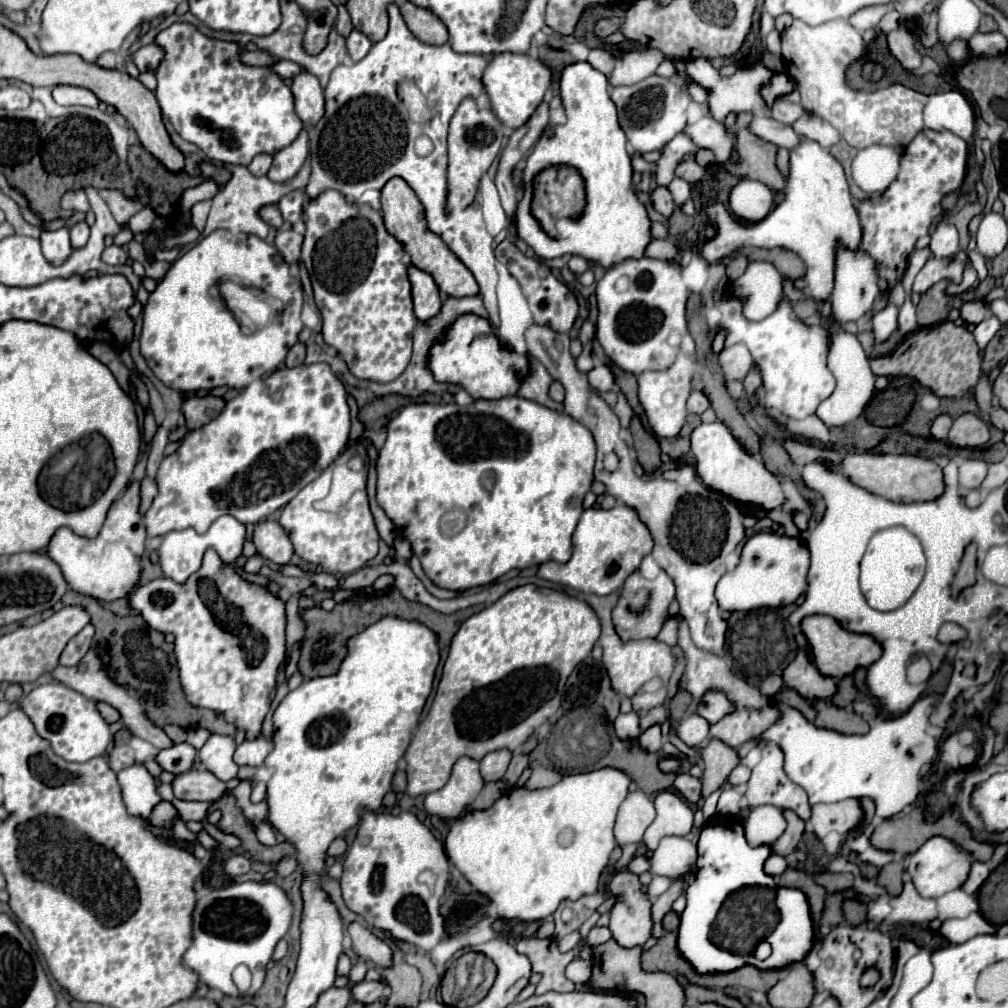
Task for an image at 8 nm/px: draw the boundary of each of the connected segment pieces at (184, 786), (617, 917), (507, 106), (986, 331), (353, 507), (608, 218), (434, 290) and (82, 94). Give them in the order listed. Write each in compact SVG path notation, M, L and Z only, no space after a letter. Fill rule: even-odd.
M206 768L188 770L174 780L174 794L182 800L202 800L202 802L216 802L226 792L226 784L218 780Z
M620 870L610 888L616 888L616 894L622 896L620 902L610 910L610 930L618 944L624 948L642 946L652 936L652 902L642 892L642 884L636 874Z
M504 52L504 54L496 54L492 58L492 62L488 64L488 68L484 72L482 82L486 86L490 106L492 106L494 114L498 116L498 120L504 126L516 130L522 124L526 124L526 120L530 120L530 116L542 104L544 94L552 84L552 74L550 74L548 66L544 66L540 60L530 58L528 54Z
M990 316L986 320L982 320L980 324L976 324L974 328L974 338L976 338L976 344L980 346L980 350L986 348L986 344L992 340L992 336L1000 330L1000 320L996 316Z
M358 490L346 502L342 512L320 512L314 504L306 506L304 498L294 496L282 510L280 526L288 532L296 554L312 564L320 564L326 572L350 574L362 568L378 552L378 532L370 514L366 490Z
M588 62L566 66L560 80L560 96L568 122L562 126L546 128L526 158L522 172L524 192L514 216L518 238L522 238L536 256L546 260L564 254L576 254L592 264L610 268L628 258L642 258L648 244L652 242L652 222L632 184L632 158L626 148L626 134L618 124L616 106L608 96L606 76L592 68ZM552 164L568 164L576 168L586 182L586 208L578 220L558 220L558 240L548 238L540 224L530 216L532 178Z
M414 266L408 268L408 276L412 282L412 298L414 298L414 314L420 322L428 322L440 312L440 294L434 278L428 272L422 272Z
M54 86L52 98L62 106L72 106L72 104L90 106L90 108L98 106L98 98L94 96L94 92L78 86Z

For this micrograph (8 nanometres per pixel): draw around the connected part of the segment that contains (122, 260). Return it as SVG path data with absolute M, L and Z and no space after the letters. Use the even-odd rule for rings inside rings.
M112 244L112 246L108 246L108 248L102 252L102 260L104 260L106 264L126 264L126 262L128 262L128 254L126 254L126 250L124 250L122 246Z

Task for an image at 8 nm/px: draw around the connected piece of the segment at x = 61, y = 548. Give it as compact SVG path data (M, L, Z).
M132 482L112 504L106 524L94 540L78 536L70 528L60 528L48 544L48 554L62 568L62 574L74 592L92 596L100 602L114 602L126 598L140 584L140 556L144 554L144 542L146 528L140 514L140 482Z

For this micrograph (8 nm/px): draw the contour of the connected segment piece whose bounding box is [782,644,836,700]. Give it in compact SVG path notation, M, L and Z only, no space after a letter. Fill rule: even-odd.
M806 644L782 674L788 688L794 688L806 700L828 700L836 692L836 680L818 672L808 656Z

